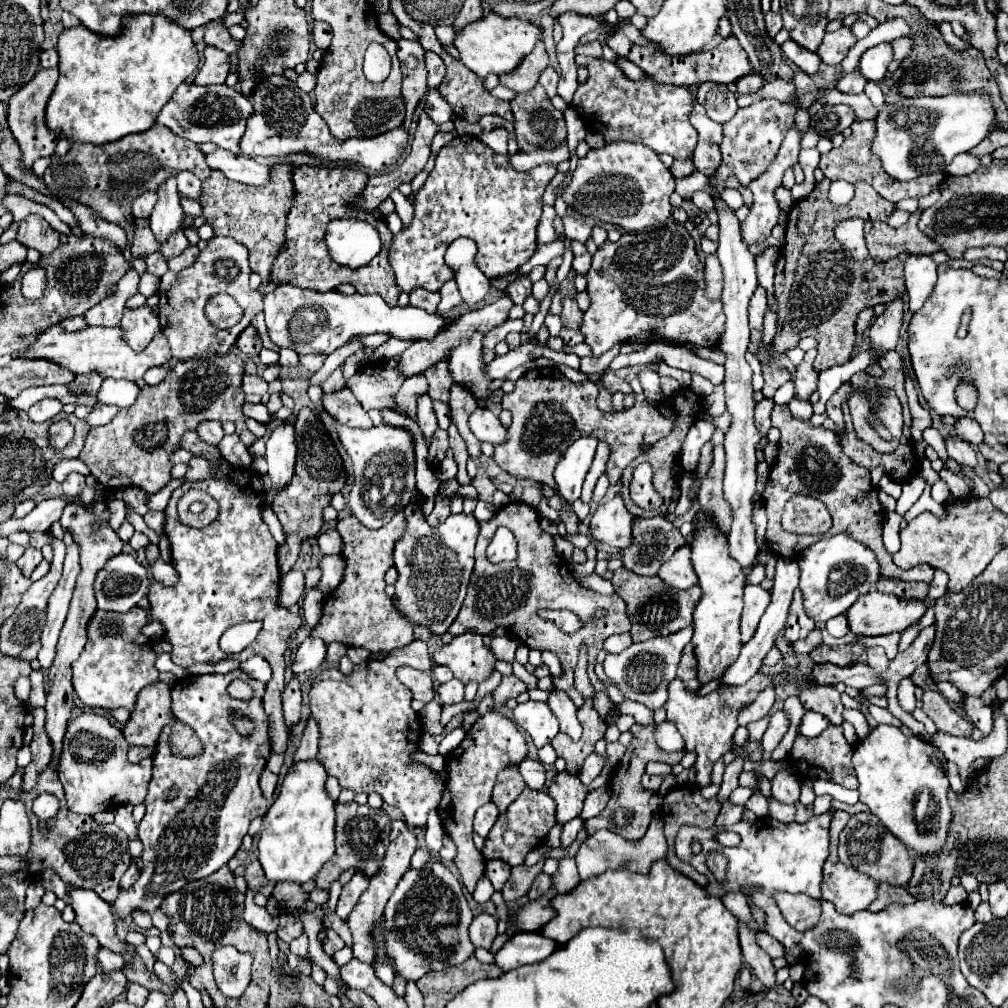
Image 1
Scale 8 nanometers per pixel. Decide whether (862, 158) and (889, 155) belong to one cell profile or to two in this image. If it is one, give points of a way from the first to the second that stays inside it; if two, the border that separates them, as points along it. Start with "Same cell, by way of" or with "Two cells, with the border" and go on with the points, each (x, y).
Two cells, with the border (875, 121), (875, 134), (870, 144), (870, 150), (873, 151), (875, 157), (880, 159), (886, 174), (901, 181), (913, 180), (924, 174)

